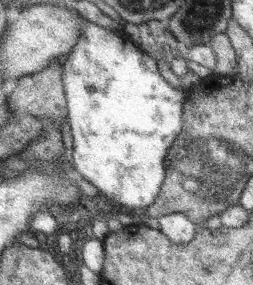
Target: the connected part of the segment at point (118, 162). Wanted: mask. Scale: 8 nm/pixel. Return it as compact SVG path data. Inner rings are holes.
M84 19L83 37L65 56L64 90L68 100L68 122L73 136L72 165L99 190L102 207L145 208L153 205L167 177L167 154L183 132L183 104L187 88L177 89L159 73L156 60L141 51L127 35L119 35Z

